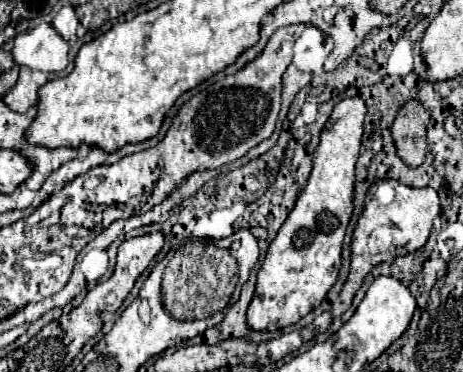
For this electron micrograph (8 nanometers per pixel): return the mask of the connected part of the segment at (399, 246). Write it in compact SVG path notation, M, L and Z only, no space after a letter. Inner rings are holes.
M395 179L378 180L371 189L371 193L365 199L365 211L357 221L355 233L353 233L353 245L351 245L351 271L349 277L343 285L343 291L339 295L339 301L335 305L339 307L351 307L351 301L357 293L357 289L361 287L365 275L381 261L389 261L395 259L399 255L407 255L413 253L417 249L421 249L431 233L433 227L433 219L437 215L441 215L441 203L439 203L439 195L435 189L431 187L409 187L403 185ZM377 227L389 227L391 229L391 237L393 237L393 245L389 248L369 248L369 237Z

